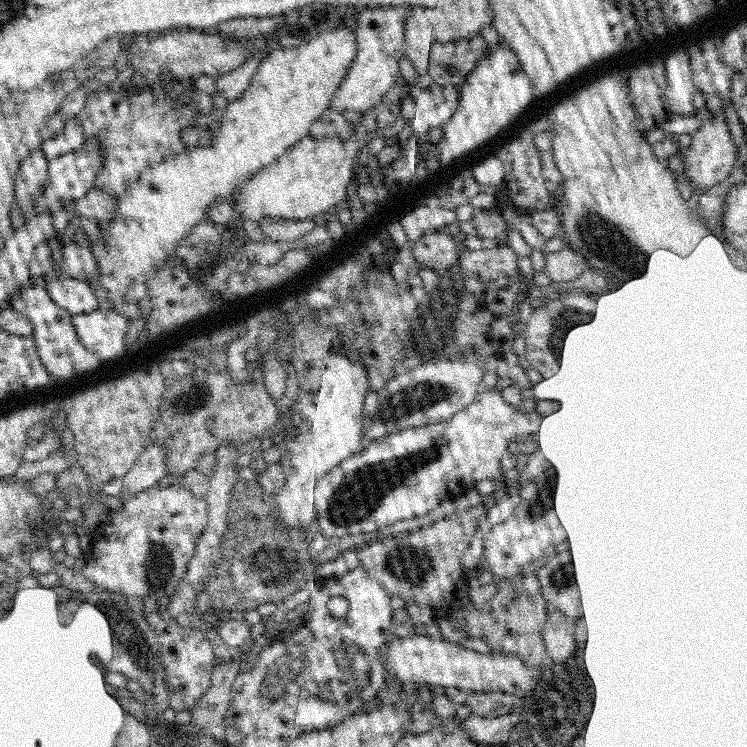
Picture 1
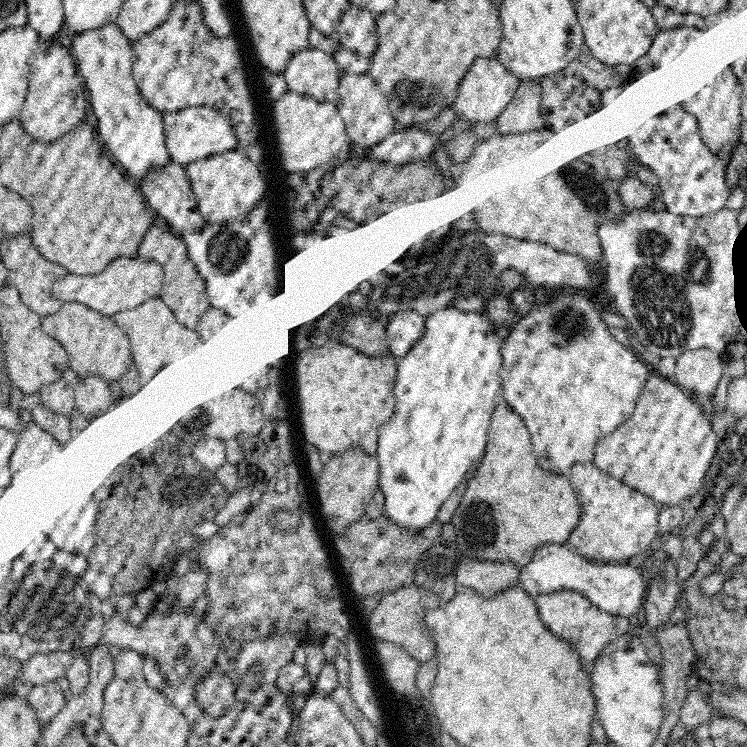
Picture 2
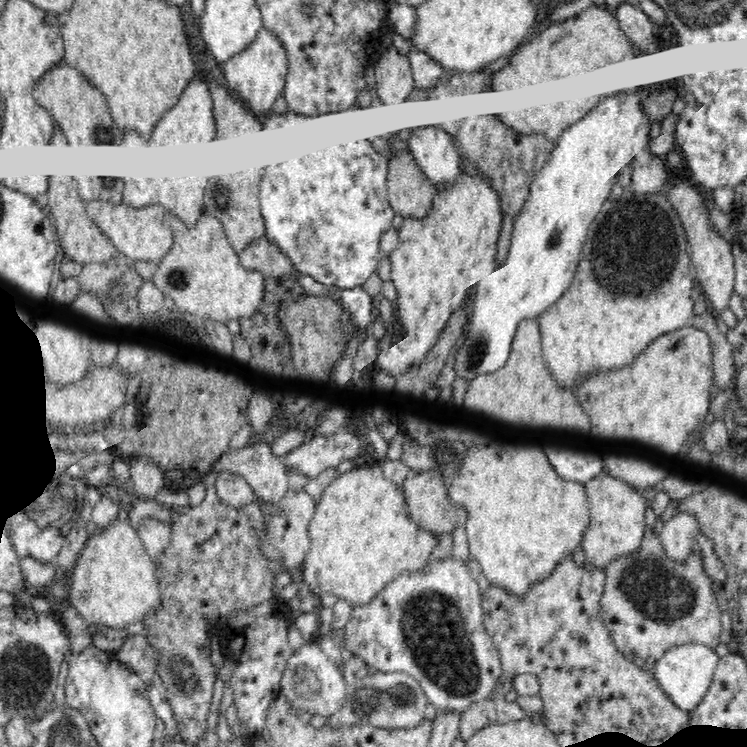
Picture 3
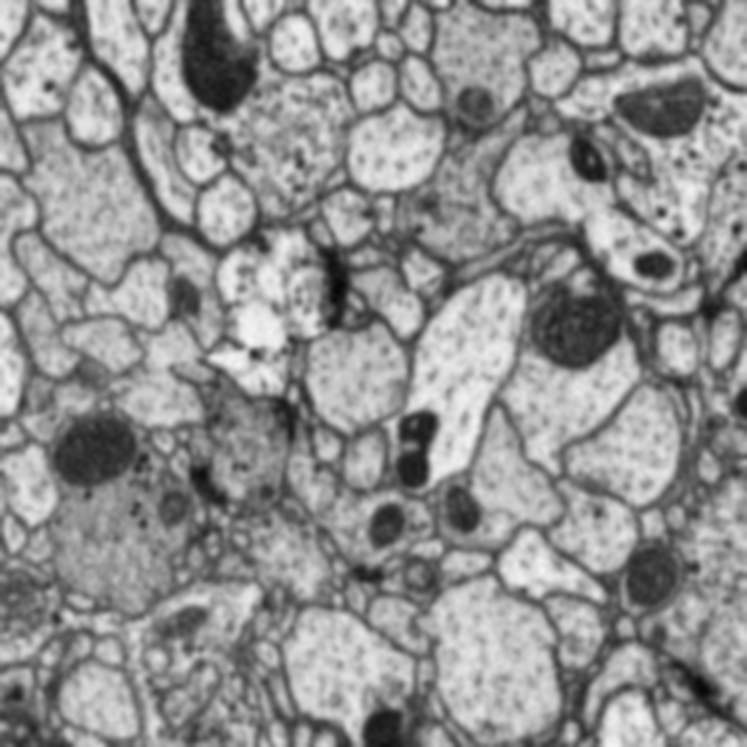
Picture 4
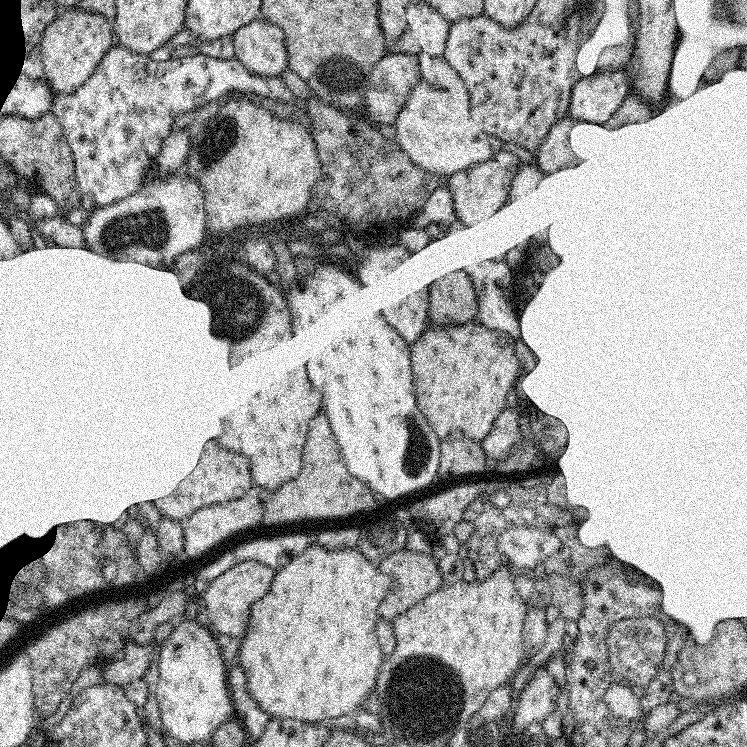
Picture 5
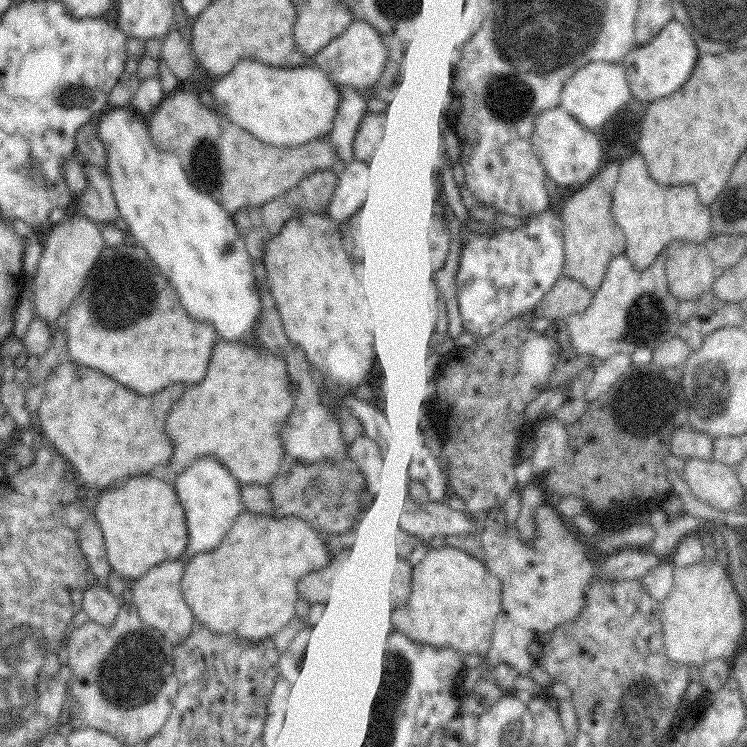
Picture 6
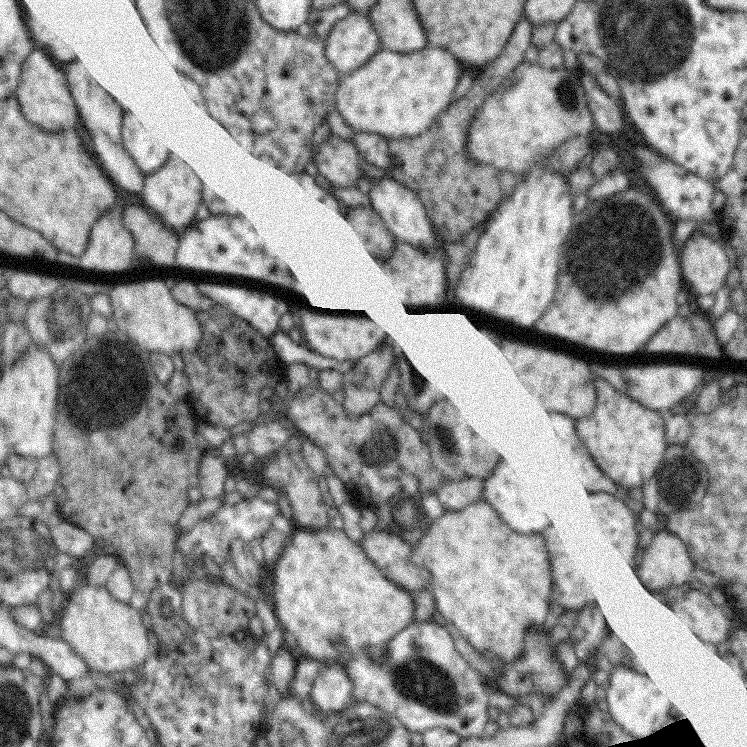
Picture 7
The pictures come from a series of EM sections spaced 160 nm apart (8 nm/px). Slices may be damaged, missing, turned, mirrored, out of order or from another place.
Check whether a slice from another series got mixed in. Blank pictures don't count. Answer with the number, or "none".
1

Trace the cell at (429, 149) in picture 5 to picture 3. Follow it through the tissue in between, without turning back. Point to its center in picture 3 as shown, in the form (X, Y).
(465, 29)

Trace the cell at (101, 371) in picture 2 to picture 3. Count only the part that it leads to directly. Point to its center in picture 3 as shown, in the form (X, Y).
(140, 232)

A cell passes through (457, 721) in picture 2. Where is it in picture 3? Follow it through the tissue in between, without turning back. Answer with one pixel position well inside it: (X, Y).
(518, 518)

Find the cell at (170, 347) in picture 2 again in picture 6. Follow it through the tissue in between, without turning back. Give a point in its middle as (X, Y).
(630, 310)

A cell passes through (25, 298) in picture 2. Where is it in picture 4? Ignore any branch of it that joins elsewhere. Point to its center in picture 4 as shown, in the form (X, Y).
(62, 284)

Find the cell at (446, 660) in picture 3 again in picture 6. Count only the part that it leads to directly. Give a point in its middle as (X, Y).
(399, 694)

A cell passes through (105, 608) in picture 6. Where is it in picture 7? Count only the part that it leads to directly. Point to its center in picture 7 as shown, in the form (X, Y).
(665, 565)

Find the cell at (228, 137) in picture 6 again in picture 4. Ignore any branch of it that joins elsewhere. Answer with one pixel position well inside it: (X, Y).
(568, 176)

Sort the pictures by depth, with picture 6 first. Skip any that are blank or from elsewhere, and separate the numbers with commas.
6, 3, 7, 4, 5, 2

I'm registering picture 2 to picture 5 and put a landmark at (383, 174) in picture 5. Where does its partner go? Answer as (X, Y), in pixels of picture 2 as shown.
(371, 172)

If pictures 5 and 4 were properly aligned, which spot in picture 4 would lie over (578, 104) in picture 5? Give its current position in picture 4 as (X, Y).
(225, 174)

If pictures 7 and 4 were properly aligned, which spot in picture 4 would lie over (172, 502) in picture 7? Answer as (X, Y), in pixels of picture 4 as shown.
(169, 555)

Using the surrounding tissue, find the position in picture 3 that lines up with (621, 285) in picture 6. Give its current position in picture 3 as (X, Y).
(208, 224)

